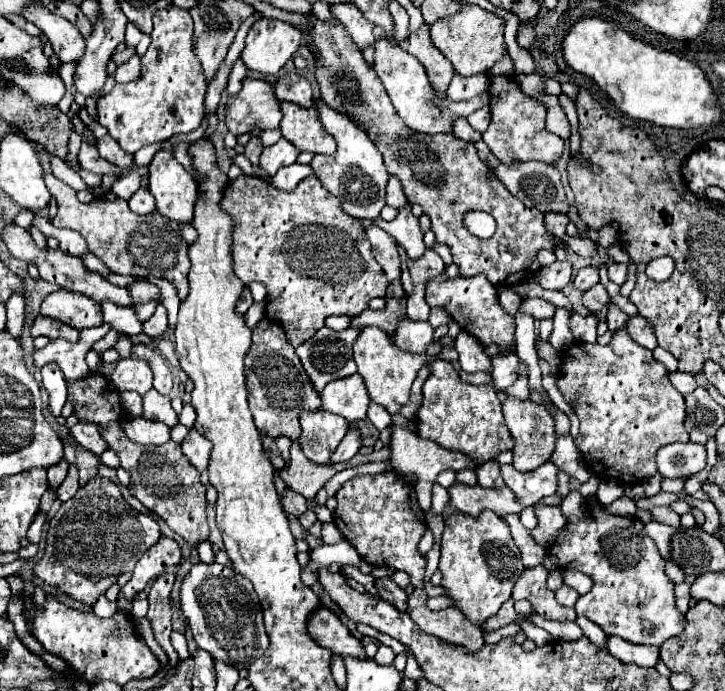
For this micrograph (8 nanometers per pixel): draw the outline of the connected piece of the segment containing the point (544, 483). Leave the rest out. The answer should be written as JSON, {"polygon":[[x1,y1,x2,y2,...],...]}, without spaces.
{"polygon":[[546,462,532,472,518,472,512,464,500,466,500,470,508,488,520,498,520,502,524,502,524,506,534,506,540,498,556,494,558,466,552,462]]}

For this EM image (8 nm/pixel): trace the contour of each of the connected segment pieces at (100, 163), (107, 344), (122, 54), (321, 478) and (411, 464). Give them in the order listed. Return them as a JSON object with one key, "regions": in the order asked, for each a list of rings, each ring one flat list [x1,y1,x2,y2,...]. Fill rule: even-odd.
{"regions":[[[82,142,78,160,80,160,80,166,82,166,86,172,96,172,96,174,116,172,116,174,118,174,116,166,112,166,110,162,104,162,104,158,100,158,100,154,96,154,96,148,94,148,94,146,88,146,88,142]],[[110,330,102,340,98,340,96,344,94,344,94,350,98,352,98,354,102,354,104,350,110,350,110,348,114,348,114,344,116,344,116,340,118,340,118,332,116,330]],[[120,44,120,46,116,48,116,54,112,56,112,60,114,60,116,66,120,66,120,64,124,64,126,60,130,60,132,56,134,56,134,48,128,48,126,44]],[[294,442,292,448,292,460,290,466,284,468,280,472,282,480,294,488,298,494,302,494,304,498,314,498,316,492,340,470,346,468,346,462,338,462,338,464,330,464,330,466,316,466,314,462,310,462,304,452,300,450,300,446]],[[392,426,392,442,390,442,390,448,392,448,392,464,394,464,394,470,398,474,414,474,418,478,418,482,414,484,414,490,416,490,416,496,418,496,418,504,424,512,430,510,430,500,426,500,426,496,432,494,432,486,436,482,436,476,442,472,442,470,462,470,462,468,476,468,468,462,468,458,464,458,464,454,452,454,452,450,440,450,440,446,436,446,434,442,428,442,428,440,422,440,418,434,412,434,408,432,404,426]]]}

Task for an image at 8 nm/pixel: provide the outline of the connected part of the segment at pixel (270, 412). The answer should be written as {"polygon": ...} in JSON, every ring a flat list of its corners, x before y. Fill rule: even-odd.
{"polygon":[[264,318,252,332,252,346,246,354,246,388,254,424,262,434,274,440,278,436,298,440,302,432,300,412,302,408,320,410,320,394,314,390,306,370,300,364,300,358,296,356,292,344,284,338,284,330,280,330,278,324]]}

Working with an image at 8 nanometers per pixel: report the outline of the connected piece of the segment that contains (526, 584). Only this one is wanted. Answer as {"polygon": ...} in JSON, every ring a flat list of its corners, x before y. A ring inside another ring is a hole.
{"polygon":[[544,566,536,568,526,568,524,574,520,576,520,582,516,582,516,590,512,592,514,600,528,600,540,616,546,620,556,620,556,622,572,622,576,620,576,610,560,606,554,598,554,592,546,586,548,570]]}

